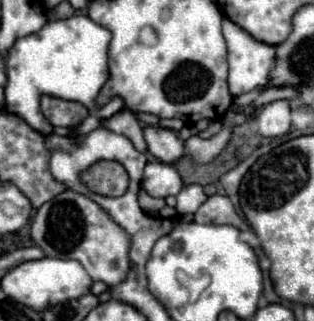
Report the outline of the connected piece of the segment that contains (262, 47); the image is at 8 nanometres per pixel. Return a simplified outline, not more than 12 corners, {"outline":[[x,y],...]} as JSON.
{"outline":[[227,17],[223,37],[231,95],[265,85],[275,47]]}

